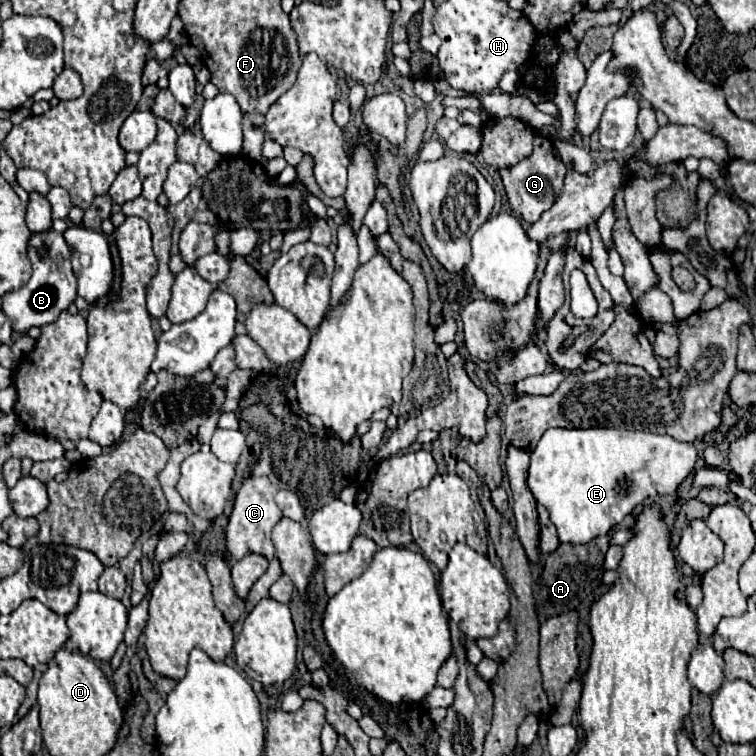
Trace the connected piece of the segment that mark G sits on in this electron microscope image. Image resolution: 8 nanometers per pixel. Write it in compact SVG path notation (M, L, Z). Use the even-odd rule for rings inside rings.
M536 136L536 140L534 140L534 152L526 160L518 162L514 168L500 170L500 176L502 176L504 188L506 188L506 196L508 196L508 202L510 202L512 210L518 212L526 222L532 224L562 194L566 166L554 156L554 152L552 152L552 140L544 138L544 136Z

